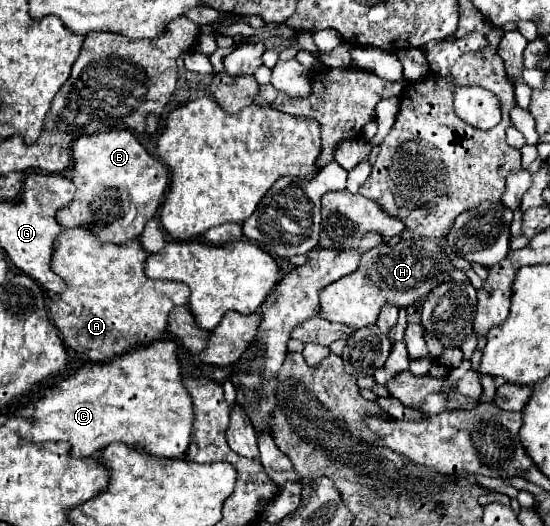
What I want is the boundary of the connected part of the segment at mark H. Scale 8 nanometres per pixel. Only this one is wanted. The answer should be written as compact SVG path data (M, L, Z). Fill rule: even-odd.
M411 237L407 241L399 241L393 247L385 241L379 247L367 251L367 255L363 255L363 263L355 273L319 291L317 315L331 323L343 323L353 329L375 325L379 307L383 307L383 303L391 303L395 307L413 305L415 301L419 301L419 297L425 297L439 283L447 281L449 269L451 269L449 257L445 255L445 251L437 241Z

